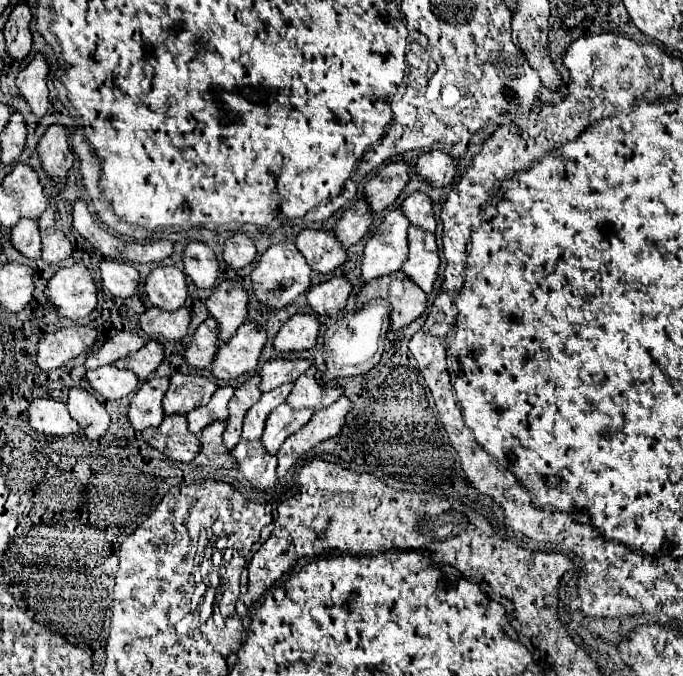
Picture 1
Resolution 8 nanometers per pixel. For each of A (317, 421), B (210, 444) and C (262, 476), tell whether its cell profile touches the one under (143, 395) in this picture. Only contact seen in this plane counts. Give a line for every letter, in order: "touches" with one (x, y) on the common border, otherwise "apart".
A: apart
B: apart
C: apart

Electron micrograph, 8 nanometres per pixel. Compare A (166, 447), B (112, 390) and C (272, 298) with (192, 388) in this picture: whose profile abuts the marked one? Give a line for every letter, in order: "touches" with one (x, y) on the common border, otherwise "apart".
A: touches (175, 412)
B: apart
C: apart

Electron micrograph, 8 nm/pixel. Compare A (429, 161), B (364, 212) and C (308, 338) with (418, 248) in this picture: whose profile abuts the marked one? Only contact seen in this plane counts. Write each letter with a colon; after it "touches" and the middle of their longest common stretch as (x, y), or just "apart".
A: apart
B: apart
C: apart

